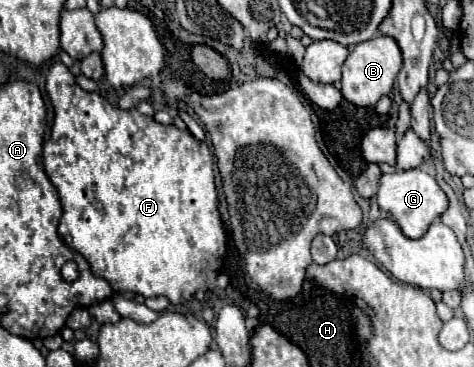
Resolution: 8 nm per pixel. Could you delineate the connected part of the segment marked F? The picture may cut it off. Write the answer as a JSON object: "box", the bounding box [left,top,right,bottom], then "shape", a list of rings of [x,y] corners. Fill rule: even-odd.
{"box":[42,59,226,305],"shape":[[[52,59],[48,63],[48,71],[46,71],[46,91],[50,95],[50,101],[54,105],[54,125],[52,125],[52,135],[50,139],[44,143],[44,153],[42,153],[42,163],[46,169],[46,175],[50,177],[50,181],[54,183],[60,203],[62,203],[62,217],[58,223],[58,235],[62,237],[64,245],[68,245],[70,249],[78,251],[88,263],[90,263],[90,271],[96,277],[106,279],[114,293],[138,293],[144,297],[168,297],[168,301],[172,305],[184,305],[190,303],[194,299],[196,291],[214,291],[216,289],[216,277],[220,273],[222,267],[222,259],[226,255],[226,229],[220,217],[220,201],[218,201],[218,193],[216,193],[216,183],[214,183],[214,161],[212,161],[212,153],[208,149],[208,145],[204,141],[198,141],[196,137],[192,137],[188,131],[182,131],[174,125],[160,125],[156,123],[152,117],[142,115],[138,109],[118,109],[114,105],[110,105],[106,99],[102,99],[98,93],[88,93],[84,91],[74,75],[70,73],[70,69],[60,61],[60,59]],[[96,203],[102,203],[102,209],[96,207]]]}

